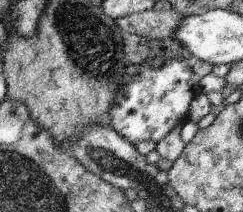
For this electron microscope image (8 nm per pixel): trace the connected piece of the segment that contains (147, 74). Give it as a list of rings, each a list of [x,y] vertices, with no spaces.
[[[186,56],[169,60],[167,63],[154,59],[140,65],[136,80],[129,78],[128,84],[125,84],[115,96],[115,104],[109,113],[109,126],[130,142],[137,144],[143,140],[154,140],[157,143],[174,128],[176,123],[182,123],[188,112],[188,104],[194,98],[192,70],[188,68],[186,62],[182,62],[182,59],[186,59]]]

